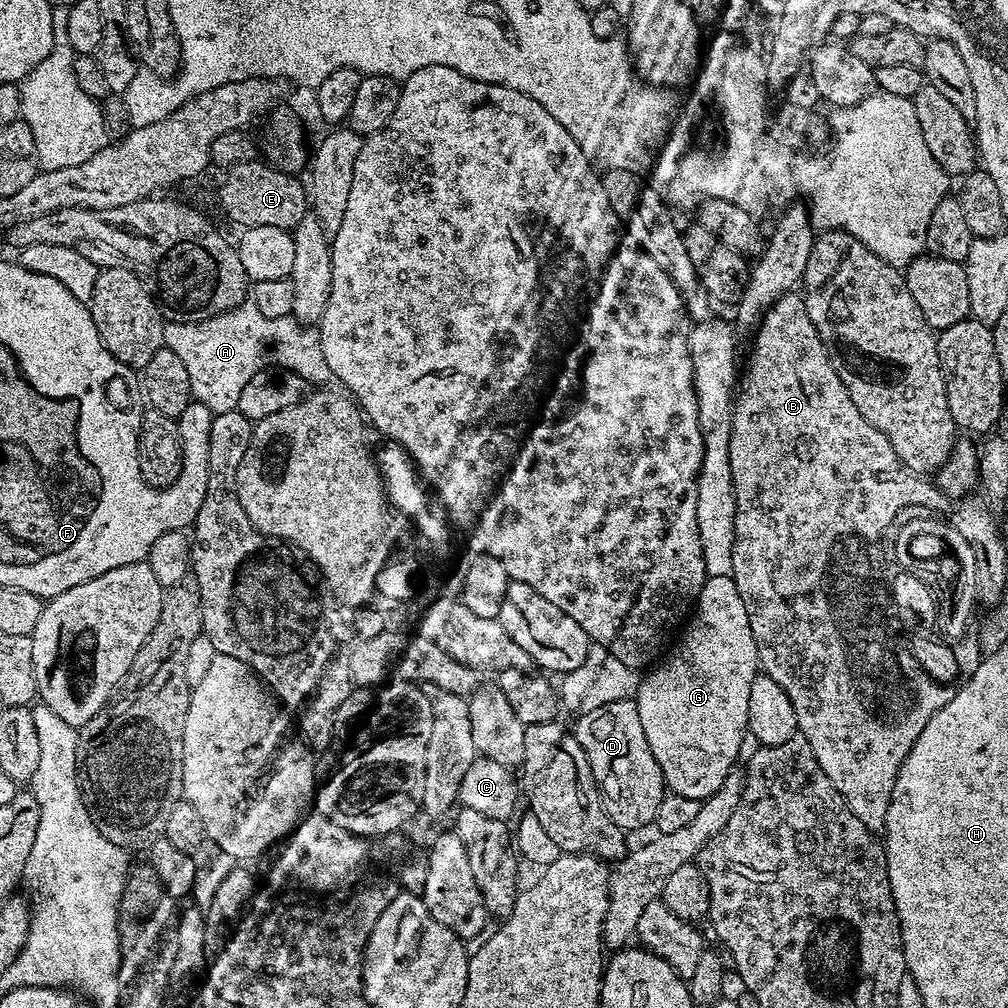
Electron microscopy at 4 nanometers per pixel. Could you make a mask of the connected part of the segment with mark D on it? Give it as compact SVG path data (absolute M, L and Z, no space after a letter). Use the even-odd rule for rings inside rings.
M635 699L606 702L606 706L598 706L598 710L590 710L579 717L574 725L576 741L582 746L586 758L590 762L590 770L594 774L596 789L600 791L600 800L604 803L606 814L616 825L625 830L644 828L653 823L658 814L658 802L666 794L664 775L650 750L650 742L646 742L646 730L642 730L642 718L638 718L638 706Z

